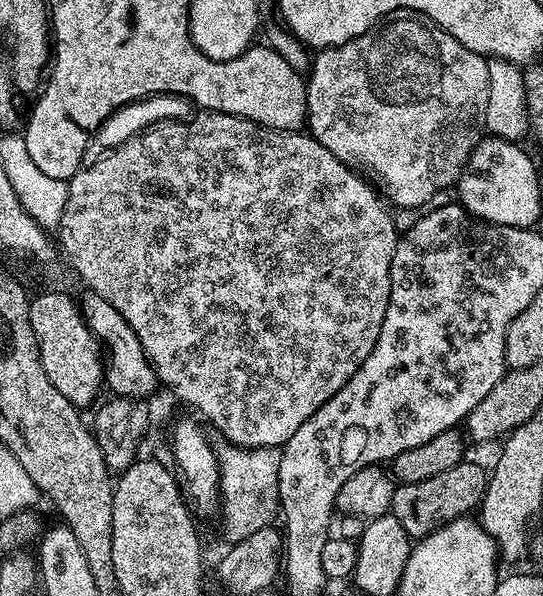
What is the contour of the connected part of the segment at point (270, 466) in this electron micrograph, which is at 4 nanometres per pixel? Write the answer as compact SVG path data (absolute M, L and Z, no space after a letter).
M224 442L218 448L219 456L219 493L221 496L221 512L223 511L223 527L227 530L231 543L240 543L245 537L257 533L257 529L268 526L271 518L276 518L279 506L279 490L277 489L277 469L281 465L281 450L277 447L236 447L234 443Z

